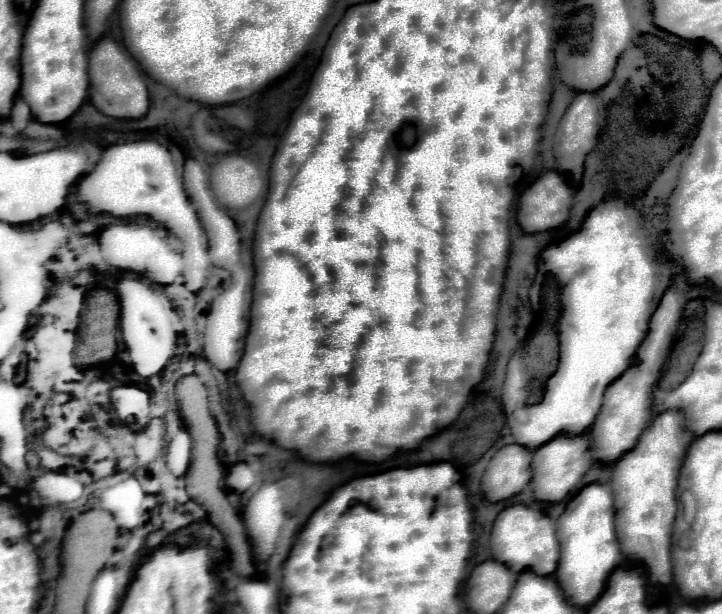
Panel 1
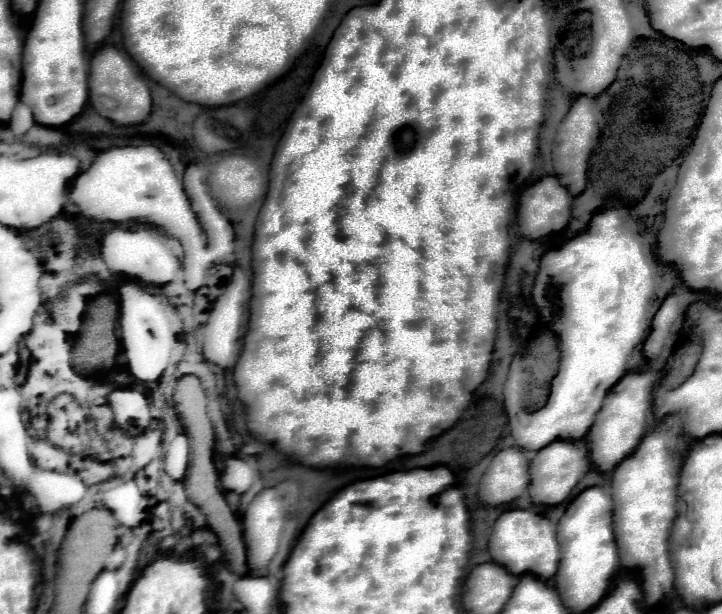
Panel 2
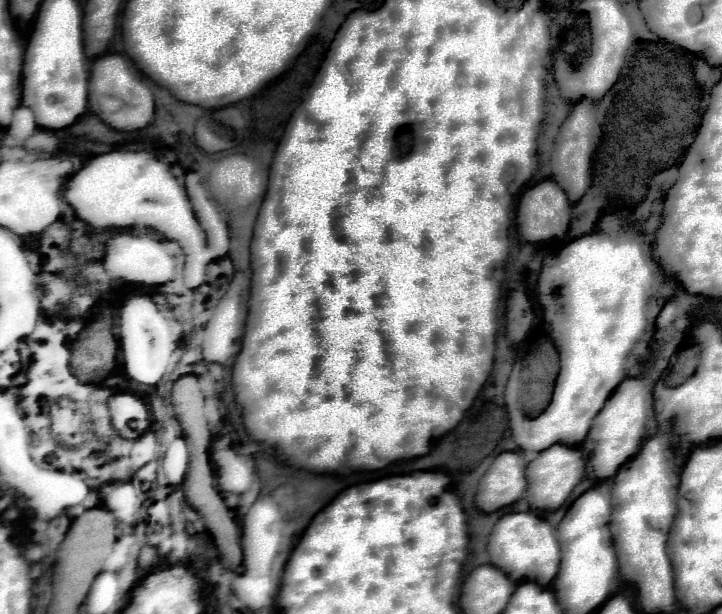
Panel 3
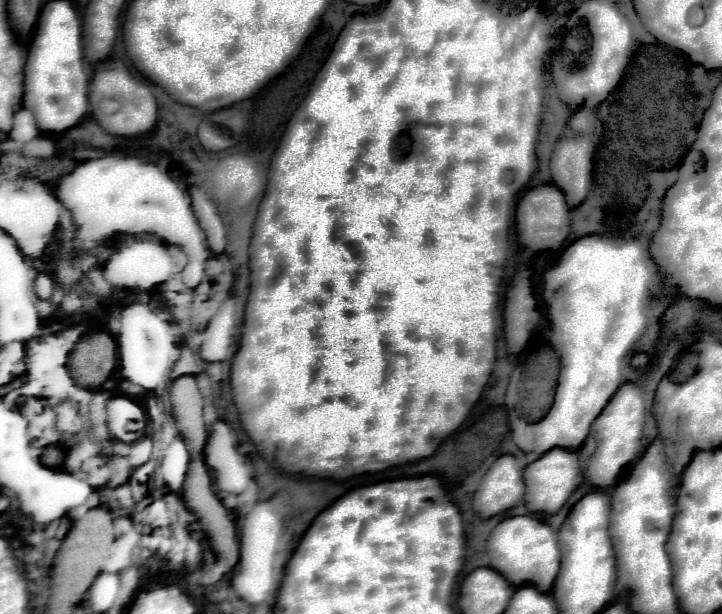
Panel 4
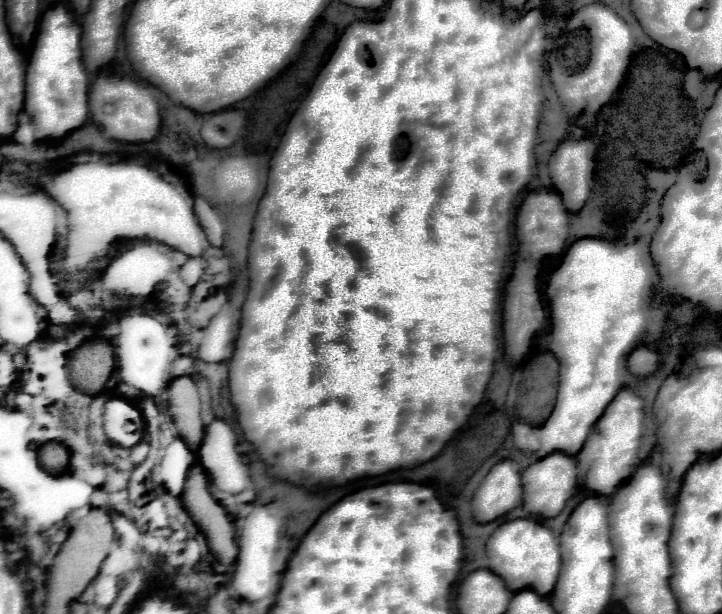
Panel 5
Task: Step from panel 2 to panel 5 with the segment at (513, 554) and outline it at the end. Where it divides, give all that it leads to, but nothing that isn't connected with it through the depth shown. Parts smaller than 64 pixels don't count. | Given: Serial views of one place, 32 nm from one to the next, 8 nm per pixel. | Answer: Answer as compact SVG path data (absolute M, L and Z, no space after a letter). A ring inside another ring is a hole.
M528 518L504 522L488 538L486 554L488 568L492 568L496 576L504 576L504 584L508 584L512 592L520 592L520 588L536 588L540 596L548 596L552 592L560 572L560 544L546 526Z

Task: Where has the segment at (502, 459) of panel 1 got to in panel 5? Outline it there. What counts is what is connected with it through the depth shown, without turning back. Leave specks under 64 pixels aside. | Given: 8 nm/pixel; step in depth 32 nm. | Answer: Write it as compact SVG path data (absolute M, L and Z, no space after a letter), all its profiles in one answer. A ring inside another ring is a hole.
M510 460L496 464L472 498L472 516L480 524L512 512L522 502L522 486L518 466Z

